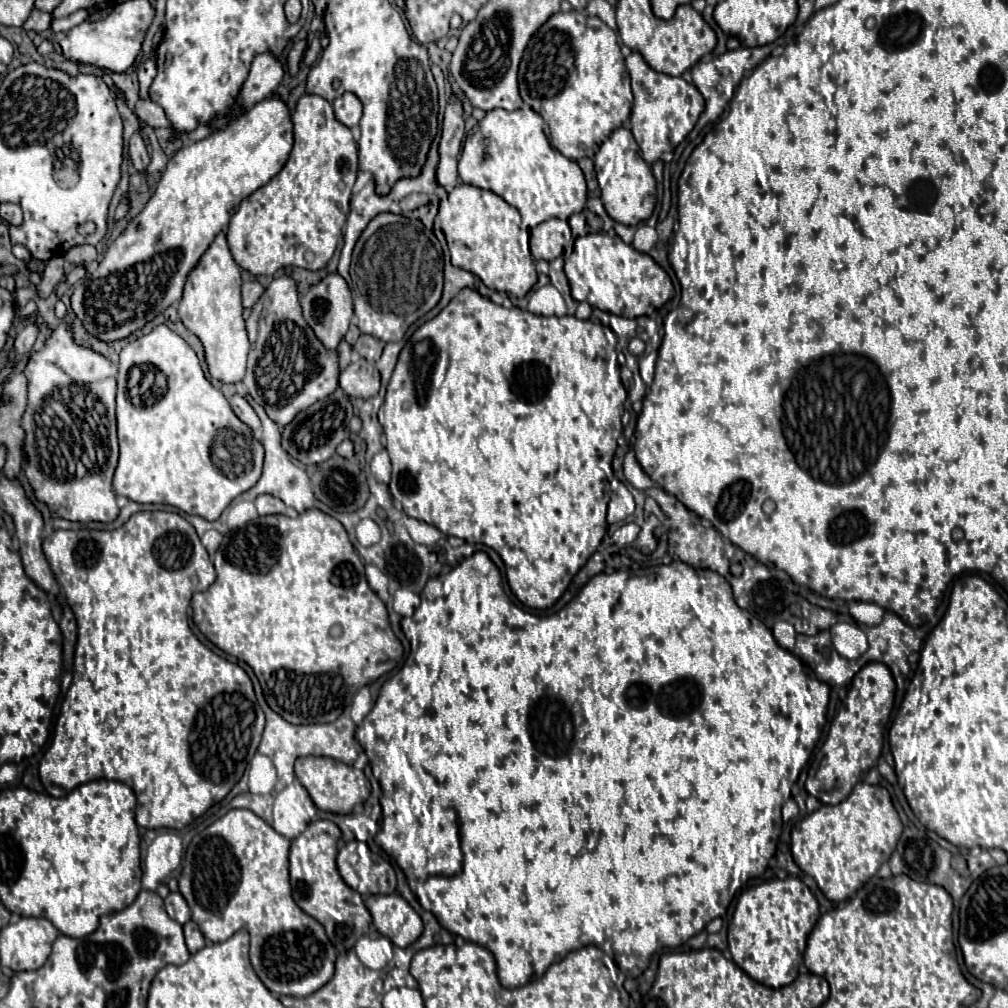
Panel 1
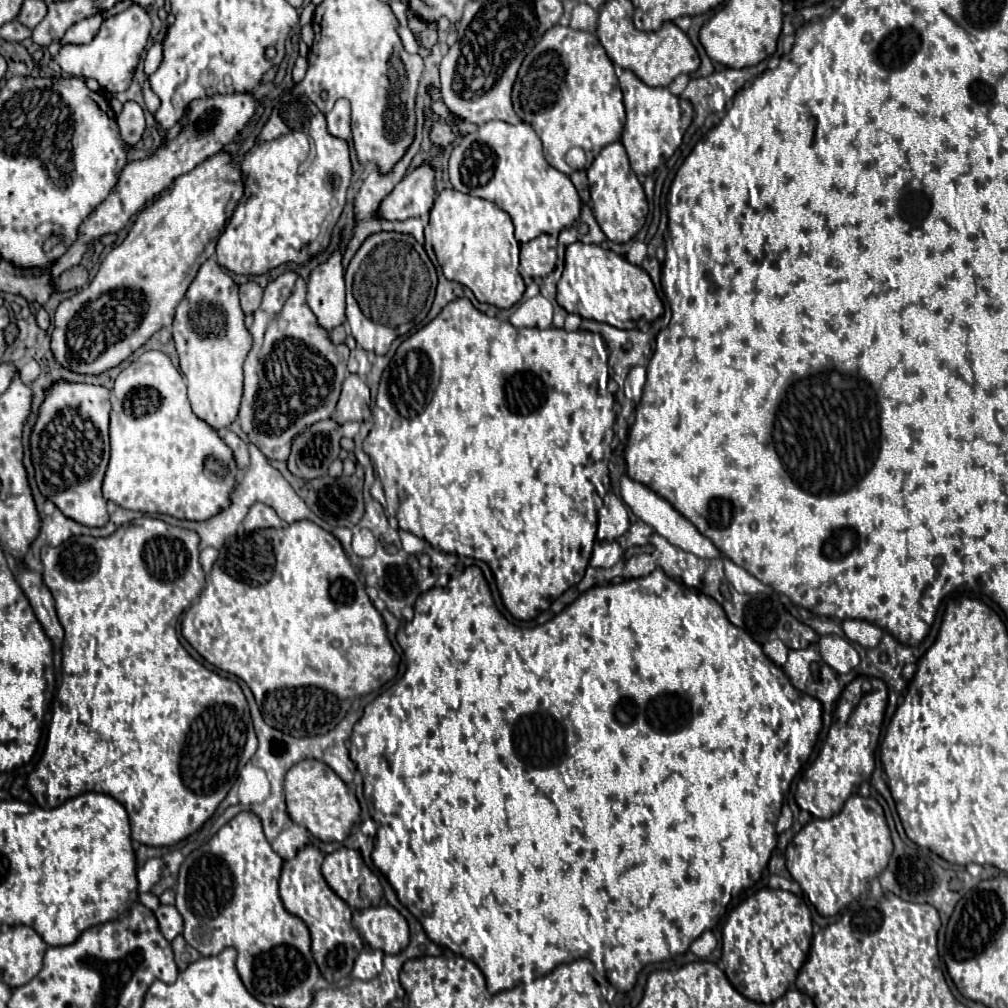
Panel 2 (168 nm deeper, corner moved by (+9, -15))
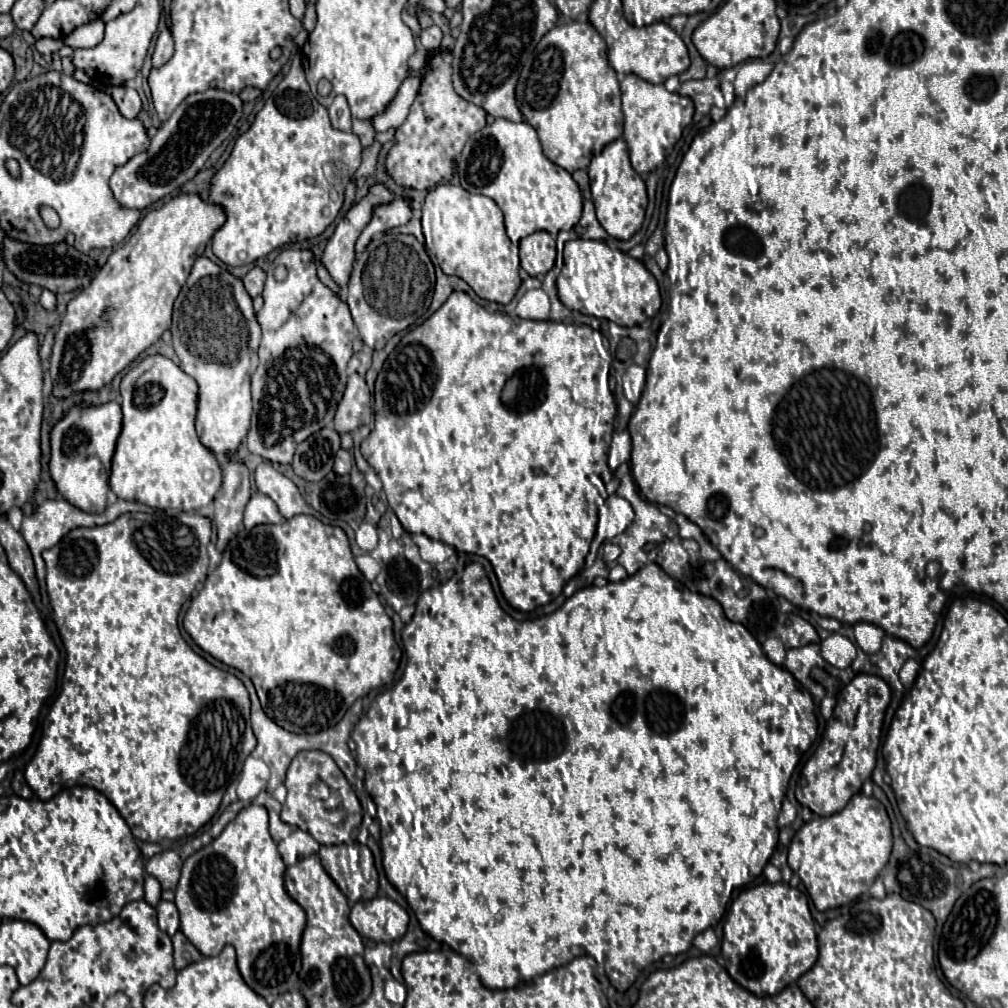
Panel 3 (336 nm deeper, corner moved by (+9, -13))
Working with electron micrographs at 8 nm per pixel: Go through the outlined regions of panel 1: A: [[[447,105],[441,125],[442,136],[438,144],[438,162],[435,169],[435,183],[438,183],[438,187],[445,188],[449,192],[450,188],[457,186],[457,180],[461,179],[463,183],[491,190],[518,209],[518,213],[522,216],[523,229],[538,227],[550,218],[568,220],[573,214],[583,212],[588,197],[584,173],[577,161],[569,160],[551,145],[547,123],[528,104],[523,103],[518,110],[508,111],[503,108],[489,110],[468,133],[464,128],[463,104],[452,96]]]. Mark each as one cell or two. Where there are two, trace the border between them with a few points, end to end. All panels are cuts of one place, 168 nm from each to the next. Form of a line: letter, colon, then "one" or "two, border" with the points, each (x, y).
A: two, border (466, 132), (461, 142), (460, 153), (457, 159), (459, 178)

